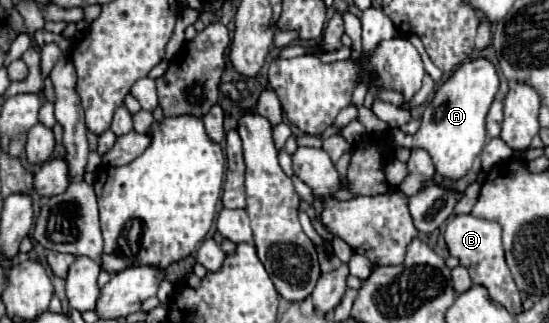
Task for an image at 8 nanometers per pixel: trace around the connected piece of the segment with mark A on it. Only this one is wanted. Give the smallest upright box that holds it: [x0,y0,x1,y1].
[389,59,500,181]

